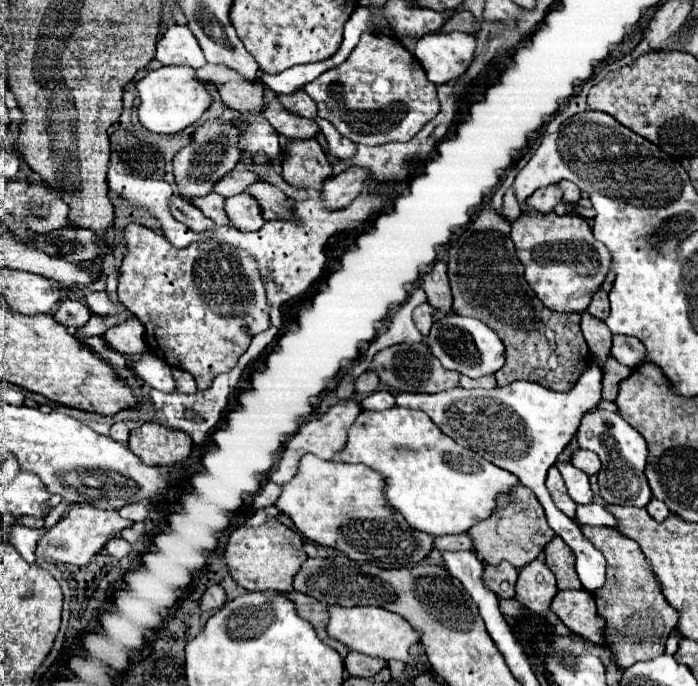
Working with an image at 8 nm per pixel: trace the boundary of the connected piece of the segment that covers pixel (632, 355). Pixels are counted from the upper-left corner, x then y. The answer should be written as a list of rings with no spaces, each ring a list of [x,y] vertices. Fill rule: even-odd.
[[[615,334],[613,336],[613,346],[611,346],[611,356],[619,364],[625,364],[629,368],[637,368],[645,358],[645,348],[639,340],[635,340],[631,336]]]

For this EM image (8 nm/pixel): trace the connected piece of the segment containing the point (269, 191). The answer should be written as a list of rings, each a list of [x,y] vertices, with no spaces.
[[[255,182],[245,192],[249,192],[261,204],[265,220],[295,220],[287,194],[277,186],[271,186],[269,182]]]

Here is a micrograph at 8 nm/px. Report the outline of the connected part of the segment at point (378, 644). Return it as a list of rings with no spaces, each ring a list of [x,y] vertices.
[[[329,606],[329,626],[327,632],[331,638],[343,642],[355,652],[383,658],[383,660],[399,660],[403,664],[411,662],[411,646],[421,642],[421,632],[413,630],[407,620],[403,620],[397,614],[391,614],[389,610],[375,608],[375,606],[353,606],[353,608],[341,608],[341,606]]]

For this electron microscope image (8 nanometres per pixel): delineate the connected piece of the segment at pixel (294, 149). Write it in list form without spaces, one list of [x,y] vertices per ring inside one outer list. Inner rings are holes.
[[[315,138],[291,140],[285,144],[285,158],[281,164],[283,178],[295,188],[311,188],[321,192],[325,180],[333,178],[331,162]]]

